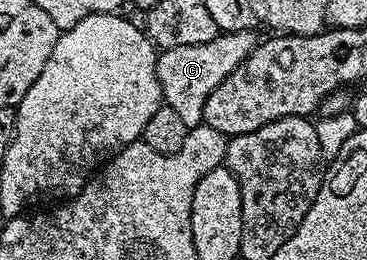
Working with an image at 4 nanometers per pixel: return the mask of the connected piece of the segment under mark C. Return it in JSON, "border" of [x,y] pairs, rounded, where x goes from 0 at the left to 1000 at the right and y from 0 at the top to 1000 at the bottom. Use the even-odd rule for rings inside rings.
{"border":[[[678,115],[613,131],[599,123],[589,146],[569,154],[569,169],[515,169],[504,185],[460,185],[441,196],[422,227],[428,308],[439,323],[447,396],[482,431],[482,446],[504,481],[556,481],[553,435],[559,385],[624,292],[624,277],[646,265],[657,242],[687,208],[700,173],[698,135]]]}

